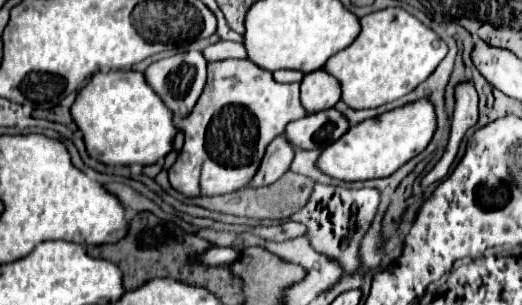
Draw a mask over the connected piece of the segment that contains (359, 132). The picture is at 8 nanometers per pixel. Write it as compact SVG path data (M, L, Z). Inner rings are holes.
M418 100L390 112L384 112L376 118L364 120L322 150L318 158L318 168L338 180L356 182L356 180L372 180L372 178L386 178L394 174L400 166L408 160L418 156L426 150L432 136L436 132L436 112L430 100Z

